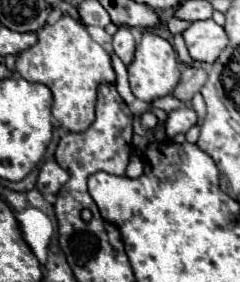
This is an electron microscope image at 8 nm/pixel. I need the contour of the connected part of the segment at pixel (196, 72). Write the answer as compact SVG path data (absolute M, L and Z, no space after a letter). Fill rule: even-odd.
M201 66L181 68L181 82L179 82L177 90L173 92L173 96L177 96L179 100L187 102L201 90L201 86L205 82L207 82L207 72Z

